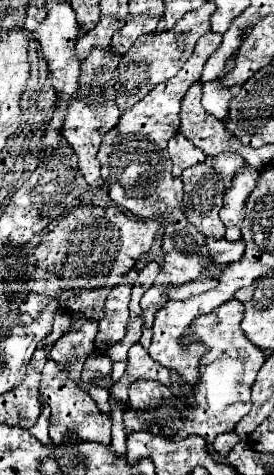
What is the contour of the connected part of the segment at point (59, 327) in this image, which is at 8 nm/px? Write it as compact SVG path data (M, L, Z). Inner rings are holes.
M59 308L59 312L55 312L55 318L53 318L53 330L51 330L51 334L43 340L43 346L45 346L45 348L53 346L69 328L71 328L71 314L69 314L67 310Z

